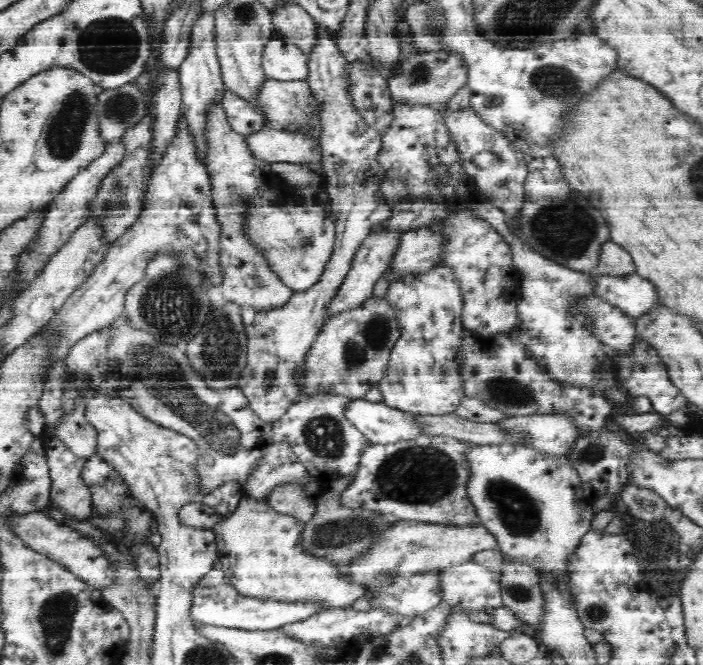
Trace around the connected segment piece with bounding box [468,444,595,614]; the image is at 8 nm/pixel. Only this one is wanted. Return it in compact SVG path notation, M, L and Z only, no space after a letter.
M481 445L476 447L470 454L472 470L474 475L471 476L470 482L470 497L474 501L475 507L479 516L479 524L486 527L497 539L498 548L504 553L505 560L510 563L520 563L525 567L532 567L541 579L546 579L548 583L552 583L553 590L560 591L560 595L564 595L564 600L568 603L568 607L572 607L572 611L579 611L579 589L571 583L571 569L570 564L575 552L578 551L583 536L588 531L592 530L592 518L595 514L592 511L592 498L589 496L586 488L583 486L580 475L575 469L575 465L570 460L566 452L560 454L546 454L541 450L537 450L533 446L528 445Z

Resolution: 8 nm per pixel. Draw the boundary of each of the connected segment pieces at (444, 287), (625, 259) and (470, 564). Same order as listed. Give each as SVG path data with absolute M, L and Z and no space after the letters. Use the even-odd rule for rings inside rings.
M446 261L432 264L424 272L403 272L398 268L391 272L387 299L399 308L402 336L392 349L385 377L376 384L381 392L380 402L414 416L454 413L465 395L459 360L466 330L462 320L464 295L460 278Z
M613 241L607 242L600 253L598 266L593 274L596 276L610 276L623 279L626 276L636 274L635 260L633 256Z
M473 558L452 564L443 572L443 600L475 610L495 610L503 606L502 579L503 571L486 568Z

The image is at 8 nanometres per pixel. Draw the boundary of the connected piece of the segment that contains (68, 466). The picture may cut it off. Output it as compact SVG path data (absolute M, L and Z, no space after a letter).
M49 428L42 436L47 440L46 456L51 478L51 500L73 516L88 516L92 507L92 493L80 476L86 457L77 457L60 441L53 438Z

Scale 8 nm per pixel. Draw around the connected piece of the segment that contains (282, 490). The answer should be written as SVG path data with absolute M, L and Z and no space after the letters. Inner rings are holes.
M296 486L280 487L269 496L269 506L274 510L296 517L302 522L314 516L315 506L310 503Z

